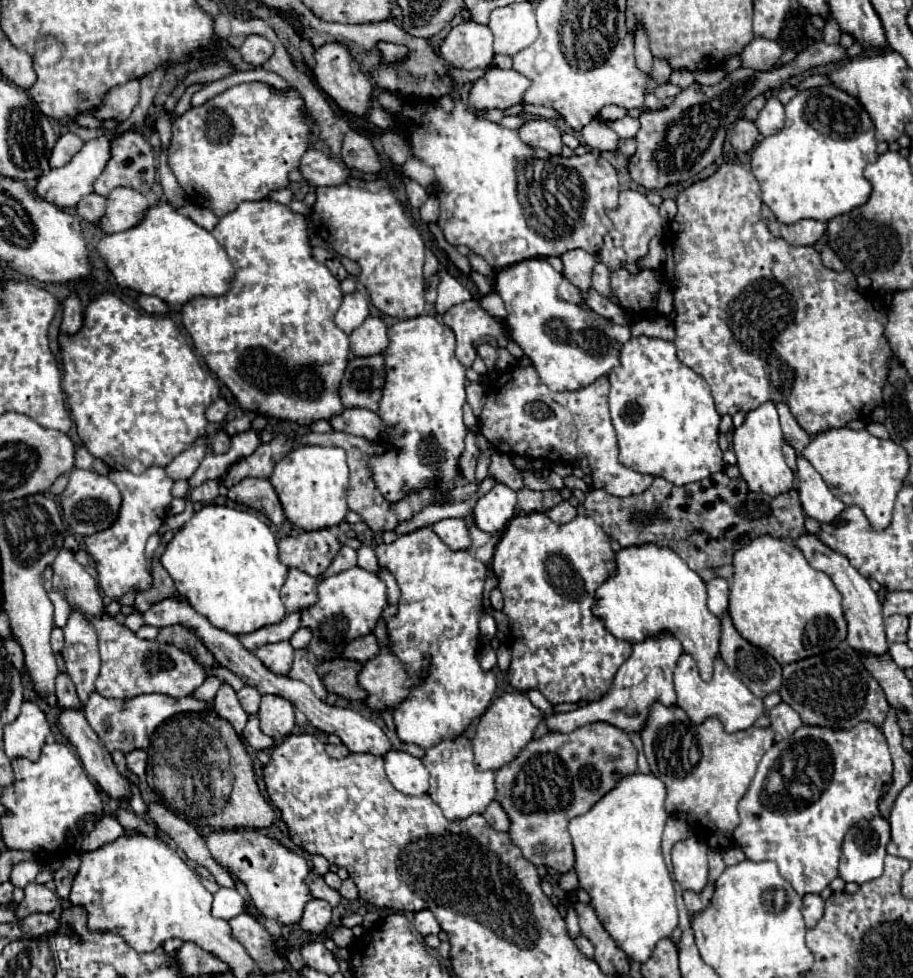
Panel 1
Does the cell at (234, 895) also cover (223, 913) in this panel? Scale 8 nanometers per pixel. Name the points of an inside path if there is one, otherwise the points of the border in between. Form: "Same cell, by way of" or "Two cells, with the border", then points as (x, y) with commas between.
Same cell, by way of (230, 904)

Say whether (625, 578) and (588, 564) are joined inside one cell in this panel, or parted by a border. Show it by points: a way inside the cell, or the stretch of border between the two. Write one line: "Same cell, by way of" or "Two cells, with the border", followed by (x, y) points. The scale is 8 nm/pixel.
Two cells, with the border (617, 553), (616, 574), (610, 577), (603, 585), (600, 585), (600, 588), (596, 591), (597, 601), (593, 608)

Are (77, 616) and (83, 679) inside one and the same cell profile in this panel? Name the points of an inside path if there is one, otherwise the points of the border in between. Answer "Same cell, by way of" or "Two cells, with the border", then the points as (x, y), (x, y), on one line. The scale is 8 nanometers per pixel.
Same cell, by way of (84, 638), (92, 649), (88, 678)

